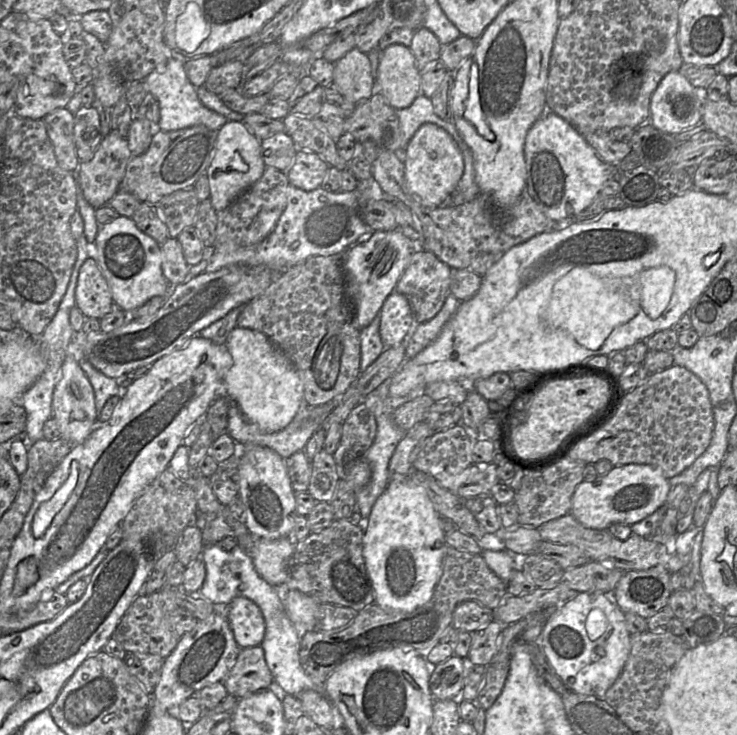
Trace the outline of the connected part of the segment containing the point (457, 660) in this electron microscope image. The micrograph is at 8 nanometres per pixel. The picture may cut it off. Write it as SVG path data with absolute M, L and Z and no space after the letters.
M453 655L437 664L429 678L429 689L435 700L459 697L467 674L468 659Z

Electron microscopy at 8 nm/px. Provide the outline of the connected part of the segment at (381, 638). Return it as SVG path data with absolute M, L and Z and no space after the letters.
M447 546L443 560L443 573L437 583L432 598L423 606L411 612L384 609L373 603L366 606L355 615L353 621L338 630L313 630L301 633L300 663L305 673L318 685L323 685L331 672L340 664L355 657L366 655L378 650L389 648L421 650L433 648L441 639L447 628L453 624L453 613L458 604L467 600L474 600L495 610L507 596L506 583L501 580L487 565L481 554L473 554Z

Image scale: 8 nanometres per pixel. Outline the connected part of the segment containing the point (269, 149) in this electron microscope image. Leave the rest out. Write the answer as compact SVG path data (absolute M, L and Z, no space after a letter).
M276 133L261 140L262 158L266 167L287 172L297 153L297 146L286 133Z

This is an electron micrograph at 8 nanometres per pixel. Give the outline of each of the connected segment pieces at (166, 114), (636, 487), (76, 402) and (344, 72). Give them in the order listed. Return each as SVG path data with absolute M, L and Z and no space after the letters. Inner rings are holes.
M173 51L172 55L173 58L157 66L143 81L148 93L152 94L159 103L160 120L156 129L170 132L202 125L218 131L224 125L225 119L199 100L197 88L190 82L185 71L186 57L176 51Z
M651 465L614 466L606 475L598 475L595 481L583 480L577 486L572 497L570 514L582 525L592 529L607 530L613 524L633 525L660 508L670 489L669 480Z
M67 355L62 366L62 377L55 387L52 399L52 417L55 418L61 438L73 445L82 443L94 429L98 418L93 387L73 355Z
M353 48L334 65L334 82L343 97L358 105L372 96L373 76L366 53Z

